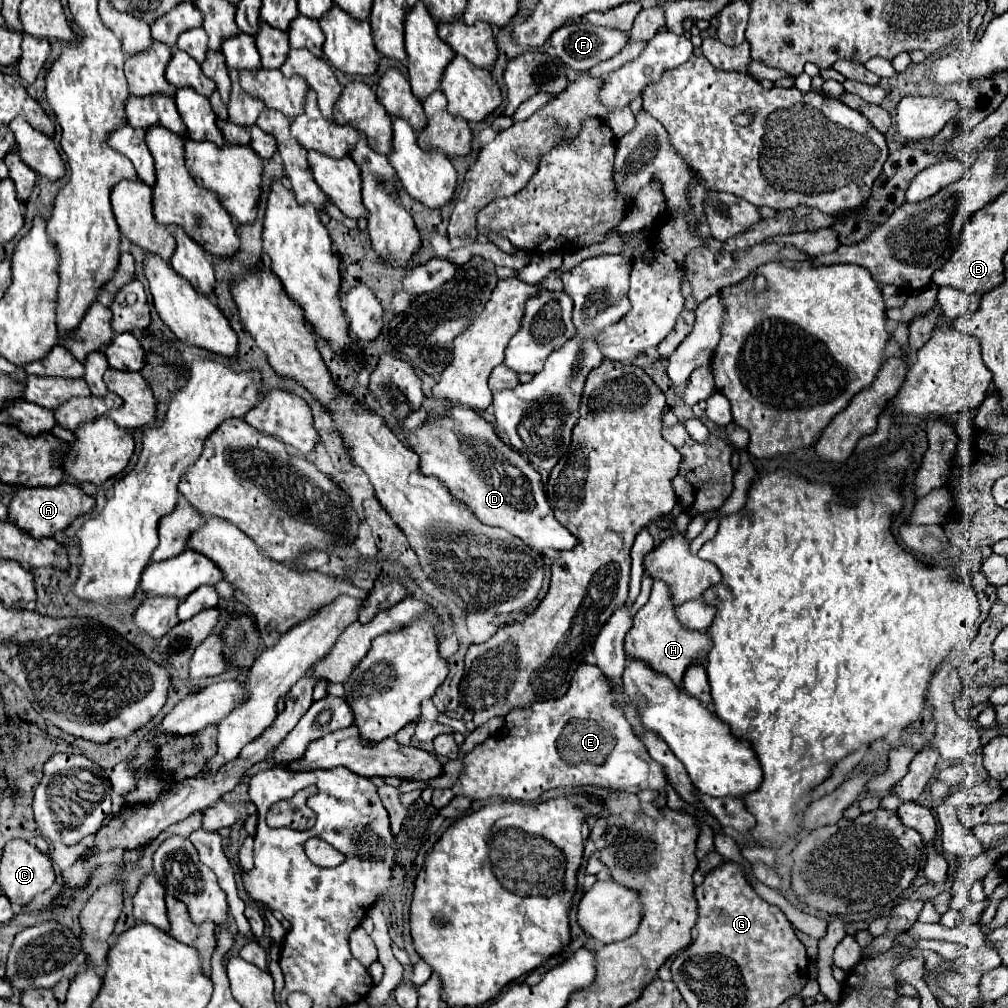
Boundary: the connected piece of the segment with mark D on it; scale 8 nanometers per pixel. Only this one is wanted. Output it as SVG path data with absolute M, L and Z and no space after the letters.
M455 407L447 415L421 425L415 435L409 435L405 427L403 433L421 457L421 471L441 479L457 501L473 509L481 523L507 529L535 551L569 551L579 545L579 539L553 517L539 473L519 453L505 445L495 435L493 425L475 411Z

